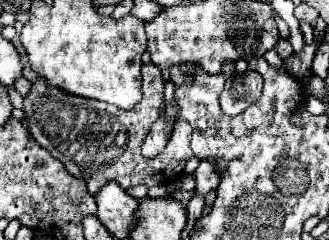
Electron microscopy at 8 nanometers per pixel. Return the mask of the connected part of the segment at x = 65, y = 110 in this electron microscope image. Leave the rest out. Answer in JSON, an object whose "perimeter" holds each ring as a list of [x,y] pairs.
{"perimeter":[[[152,62],[143,64],[141,75],[142,99],[134,109],[127,111],[49,86],[45,78],[37,78],[37,82],[31,84],[29,94],[23,98],[23,110],[31,136],[51,156],[59,158],[73,176],[83,178],[91,194],[95,194],[99,186],[109,180],[117,180],[125,190],[137,184],[169,184],[183,172],[185,162],[193,156],[189,148],[193,130],[189,124],[173,130],[165,149],[157,158],[145,158],[141,154],[141,144],[151,124],[163,112],[165,86],[160,68]]]}

